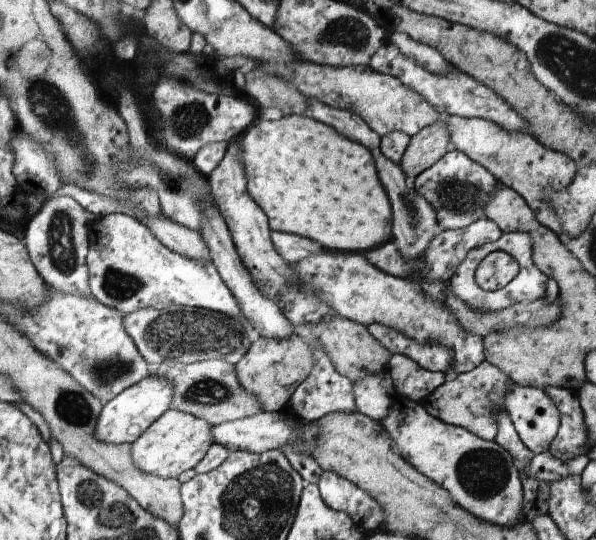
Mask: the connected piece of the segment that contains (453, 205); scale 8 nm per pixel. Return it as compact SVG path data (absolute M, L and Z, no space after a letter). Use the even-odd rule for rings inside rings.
M449 150L435 165L413 180L413 188L436 210L442 229L462 229L486 216L488 202L498 189L496 175L461 151Z

